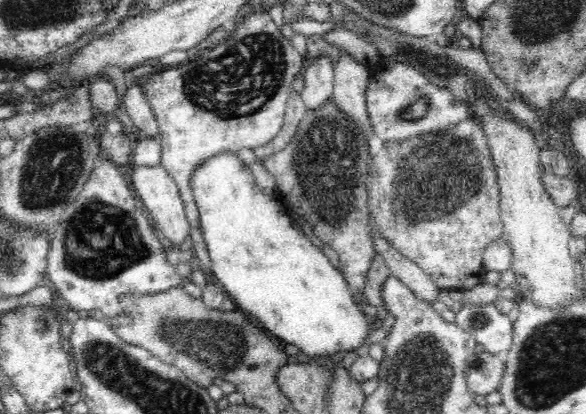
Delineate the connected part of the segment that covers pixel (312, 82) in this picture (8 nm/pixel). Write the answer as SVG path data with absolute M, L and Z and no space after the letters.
M329 56L310 59L305 65L304 86L301 99L309 110L319 110L326 106L334 90L334 64Z

